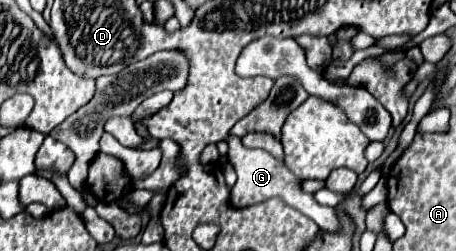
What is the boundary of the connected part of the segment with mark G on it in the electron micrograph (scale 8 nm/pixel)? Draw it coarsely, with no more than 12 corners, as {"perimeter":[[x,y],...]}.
{"perimeter":[[227,137],[239,181],[235,209],[277,197],[319,227],[337,227],[335,209],[299,189],[299,181],[263,149]]}

